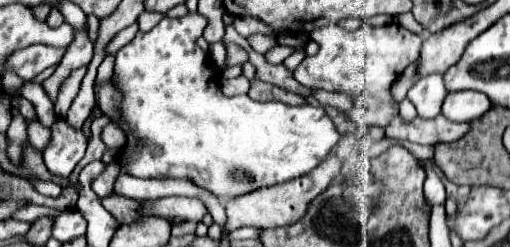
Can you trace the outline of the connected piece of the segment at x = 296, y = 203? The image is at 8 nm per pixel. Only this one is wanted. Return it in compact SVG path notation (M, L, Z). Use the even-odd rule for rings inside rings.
M345 135L343 141L337 145L335 153L331 153L331 157L327 157L323 161L323 165L319 165L313 173L307 173L303 177L297 177L295 181L287 181L283 185L275 185L275 187L267 187L267 189L257 189L255 193L247 193L243 197L233 197L227 201L225 211L227 211L227 223L225 229L227 231L235 231L239 227L283 227L283 225L291 225L295 221L299 221L305 211L307 205L327 189L327 185L331 183L331 179L339 173L341 161L347 157L347 153L351 149L355 149L359 145L359 139L355 135Z

